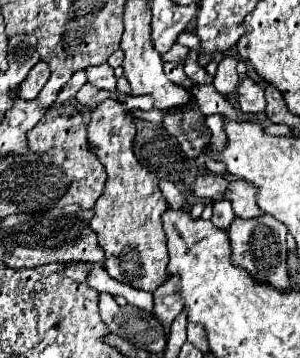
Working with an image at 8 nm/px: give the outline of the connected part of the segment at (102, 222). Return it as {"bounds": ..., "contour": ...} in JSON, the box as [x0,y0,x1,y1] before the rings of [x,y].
{"bounds":[87,101,169,293],"contour":[[[103,101],[97,105],[91,113],[87,131],[89,143],[97,149],[97,157],[105,165],[109,177],[105,193],[93,207],[95,215],[91,219],[91,227],[97,233],[99,245],[107,257],[105,269],[121,283],[153,293],[169,277],[167,237],[161,225],[161,215],[167,209],[167,201],[157,187],[159,179],[137,163],[133,155],[133,137],[137,133],[133,117],[123,111],[119,101]]]}

